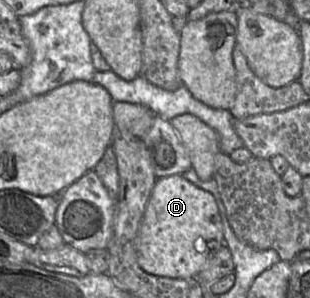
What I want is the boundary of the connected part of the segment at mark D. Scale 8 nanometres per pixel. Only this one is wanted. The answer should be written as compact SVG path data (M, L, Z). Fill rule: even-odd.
M180 174L157 178L135 242L140 268L159 277L194 278L222 245L224 229L214 196Z

